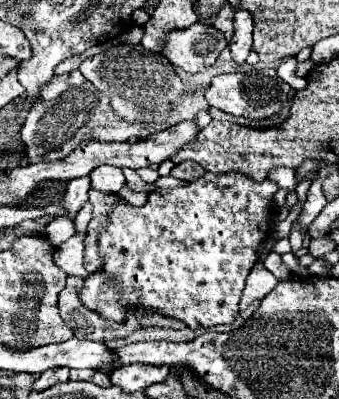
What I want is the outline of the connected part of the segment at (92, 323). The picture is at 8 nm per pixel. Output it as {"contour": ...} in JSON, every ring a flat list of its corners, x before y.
{"contour":[[69,276,61,294,59,294,59,312,67,324,75,328,77,338,87,340,105,340,111,338,115,322,109,322,101,314,85,308,79,300,79,290,83,288,83,280,77,276]]}

